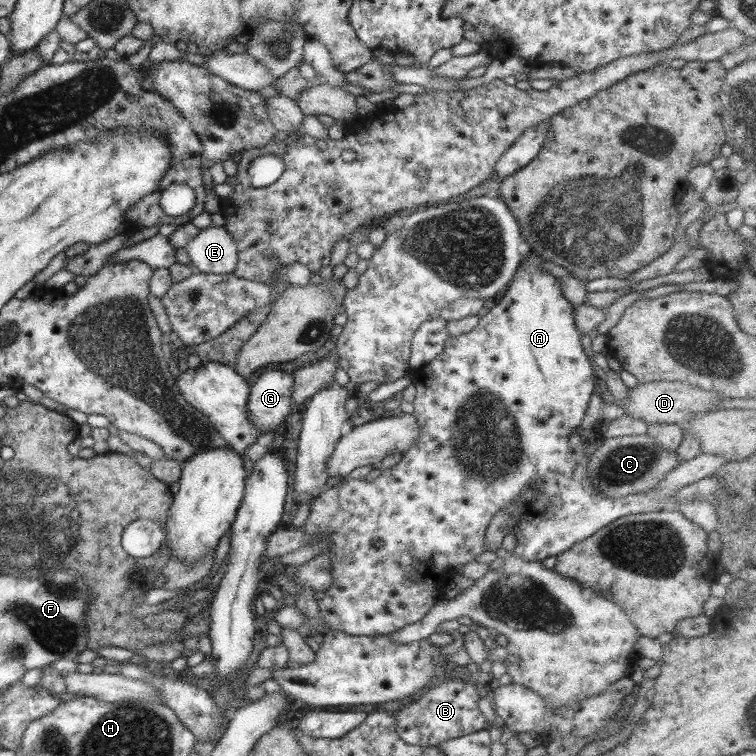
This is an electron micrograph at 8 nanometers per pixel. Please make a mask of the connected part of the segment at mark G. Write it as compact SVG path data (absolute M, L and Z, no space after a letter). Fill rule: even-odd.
M271 370L256 378L249 388L245 414L247 420L261 432L273 433L291 410L292 375Z

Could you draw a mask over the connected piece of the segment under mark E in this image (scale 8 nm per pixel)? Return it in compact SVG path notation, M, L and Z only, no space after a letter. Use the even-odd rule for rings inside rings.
M222 227L200 230L185 249L190 265L199 273L229 275L238 260L235 242Z

